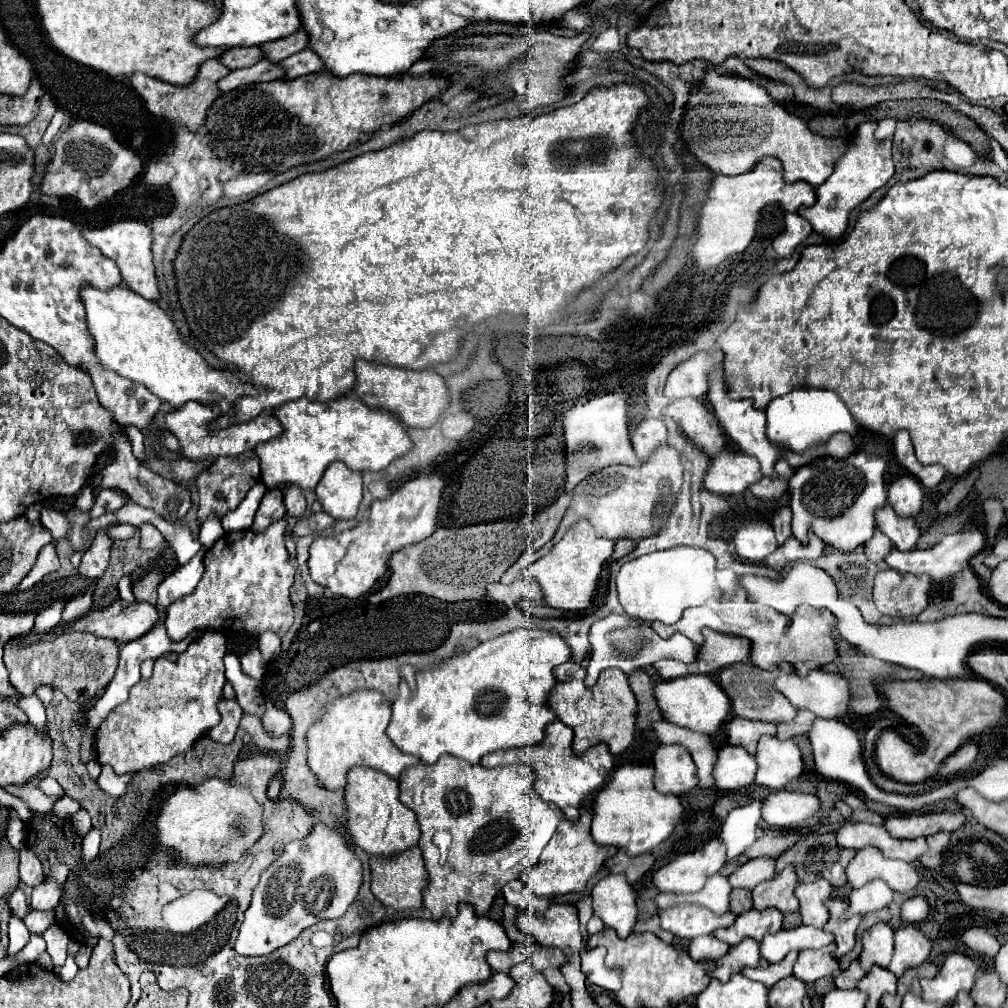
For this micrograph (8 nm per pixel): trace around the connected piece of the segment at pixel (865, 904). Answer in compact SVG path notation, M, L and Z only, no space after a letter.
M872 880L858 890L852 890L848 896L852 914L870 914L888 906L894 892L882 880Z

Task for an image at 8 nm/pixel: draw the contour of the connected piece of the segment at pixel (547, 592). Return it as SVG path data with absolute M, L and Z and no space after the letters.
M580 520L566 532L566 536L558 544L552 546L552 550L546 556L532 562L522 574L524 578L534 578L542 586L544 600L548 606L572 612L586 610L594 596L602 566L612 556L612 550L614 550L612 540L598 538L594 534L592 524L588 520Z

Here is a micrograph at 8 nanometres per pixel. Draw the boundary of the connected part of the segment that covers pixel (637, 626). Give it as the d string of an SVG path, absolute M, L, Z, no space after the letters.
M610 614L592 624L590 646L592 646L592 654L590 654L590 660L586 666L588 674L584 680L584 684L588 688L596 684L598 674L606 668L620 668L626 676L632 676L642 666L654 664L662 658L672 658L672 660L680 660L680 662L694 662L694 658L698 658L698 648L686 636L672 634L668 640L664 640L652 630L650 624L640 622L636 618L628 618L628 616L618 616L618 614Z

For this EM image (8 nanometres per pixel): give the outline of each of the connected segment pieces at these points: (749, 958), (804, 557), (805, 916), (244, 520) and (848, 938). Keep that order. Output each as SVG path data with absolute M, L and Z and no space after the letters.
M742 940L738 946L730 948L730 952L716 962L716 970L712 976L720 982L730 980L732 974L742 972L744 968L766 968L768 962L760 954L760 944L756 940Z
M810 534L808 546L798 544L798 540L792 536L790 540L786 540L782 546L778 546L764 562L774 568L776 572L782 572L786 566L794 564L794 562L814 562L816 558L820 558L824 554L824 542L818 540L814 534Z
M818 878L810 884L800 882L794 890L796 898L800 900L800 914L802 914L802 922L806 926L814 926L814 928L824 928L828 922L828 908L826 908L826 900L832 894L832 886L830 882L826 882L824 878Z
M258 482L248 494L246 498L242 500L240 508L234 510L234 512L228 512L226 518L222 518L222 528L226 532L236 532L236 530L246 530L252 526L252 520L254 520L254 514L256 514L256 508L262 500L266 492L266 486L262 482Z
M852 916L842 920L836 928L834 928L834 936L836 936L836 958L842 958L844 954L848 954L854 948L854 934L856 928L860 924L862 916Z

